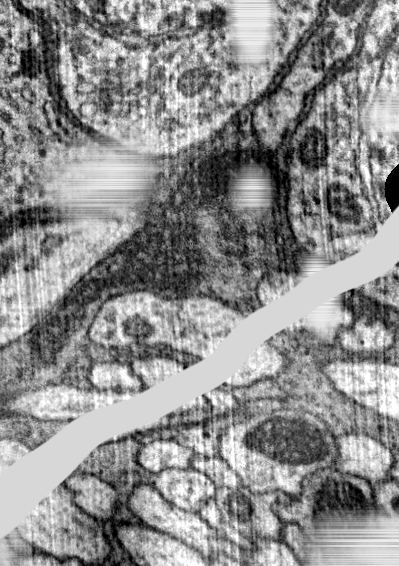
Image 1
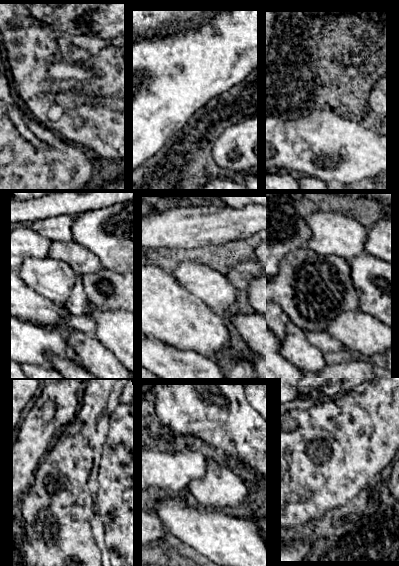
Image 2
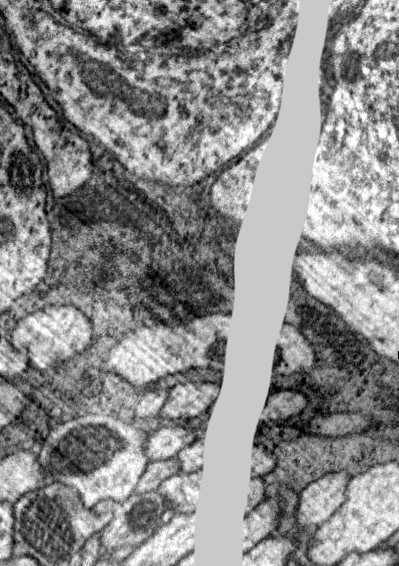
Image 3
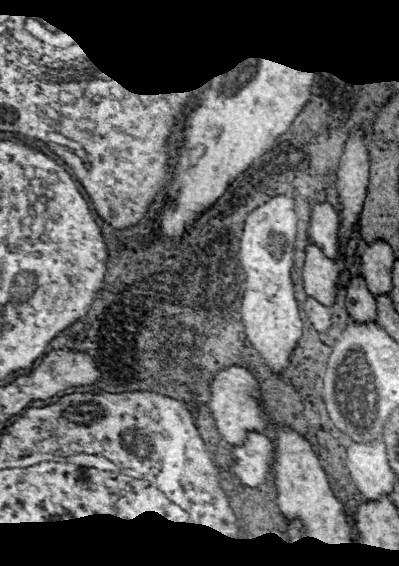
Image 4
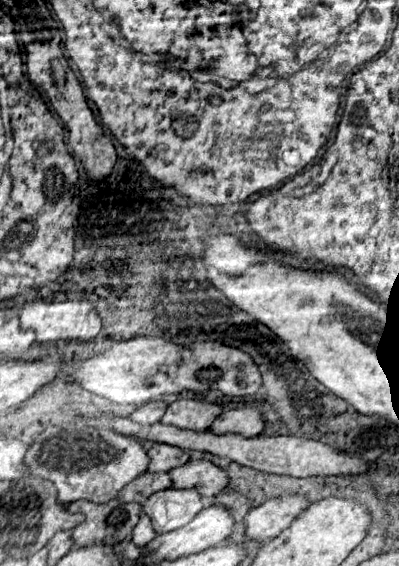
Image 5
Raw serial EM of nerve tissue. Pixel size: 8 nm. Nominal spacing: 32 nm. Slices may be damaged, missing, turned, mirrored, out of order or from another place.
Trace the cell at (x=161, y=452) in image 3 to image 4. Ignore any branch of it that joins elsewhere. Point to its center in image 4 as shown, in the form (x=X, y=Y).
(x=361, y=306)

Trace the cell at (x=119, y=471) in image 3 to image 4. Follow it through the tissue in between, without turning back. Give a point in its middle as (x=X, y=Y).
(x=366, y=377)

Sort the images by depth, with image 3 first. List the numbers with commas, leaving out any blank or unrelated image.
3, 4, 1, 5, 2

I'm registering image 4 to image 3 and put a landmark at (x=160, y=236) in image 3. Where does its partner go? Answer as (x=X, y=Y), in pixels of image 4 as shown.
(x=155, y=292)

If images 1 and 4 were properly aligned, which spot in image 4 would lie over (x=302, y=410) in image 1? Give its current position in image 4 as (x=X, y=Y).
(x=326, y=400)

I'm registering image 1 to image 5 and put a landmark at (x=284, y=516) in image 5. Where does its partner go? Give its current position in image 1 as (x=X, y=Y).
(x=77, y=491)

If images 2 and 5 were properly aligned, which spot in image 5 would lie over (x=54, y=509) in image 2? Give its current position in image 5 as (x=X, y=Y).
(x=46, y=172)

